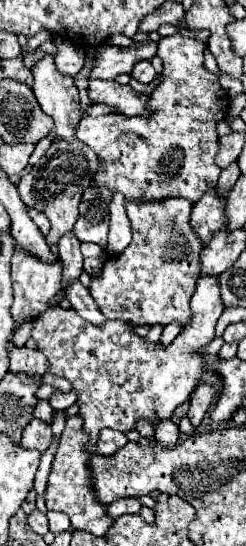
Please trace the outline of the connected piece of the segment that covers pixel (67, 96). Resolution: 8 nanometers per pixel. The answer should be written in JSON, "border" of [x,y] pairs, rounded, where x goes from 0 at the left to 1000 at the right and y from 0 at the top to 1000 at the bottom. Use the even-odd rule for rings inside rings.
{"border":[[[179,103],[179,106],[130,125],[130,136],[138,136],[138,158],[130,158],[138,176],[146,176],[154,190],[163,190],[163,198],[179,201],[179,209],[195,209],[195,212],[220,220],[220,227],[228,227],[228,249],[236,249],[244,256],[301,260],[301,238],[309,238],[309,231],[317,231],[317,223],[325,223],[333,212],[423,212],[423,209],[463,205],[463,201],[455,201],[447,194],[431,194],[431,190],[374,190],[374,194],[358,194],[358,201],[341,201],[341,198],[325,194],[317,161],[309,161],[309,154],[301,154],[301,143],[244,136],[244,132],[228,128],[228,121],[220,121],[220,106],[211,106],[211,103]]]}

